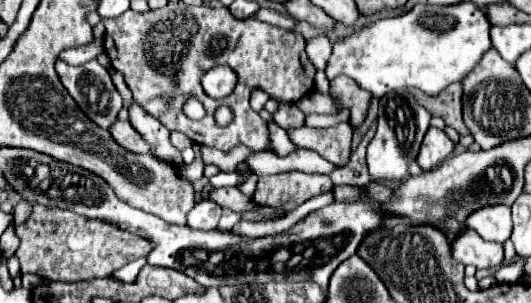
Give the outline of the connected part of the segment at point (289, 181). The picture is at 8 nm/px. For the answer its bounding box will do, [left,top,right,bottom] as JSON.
[254,171,334,211]

